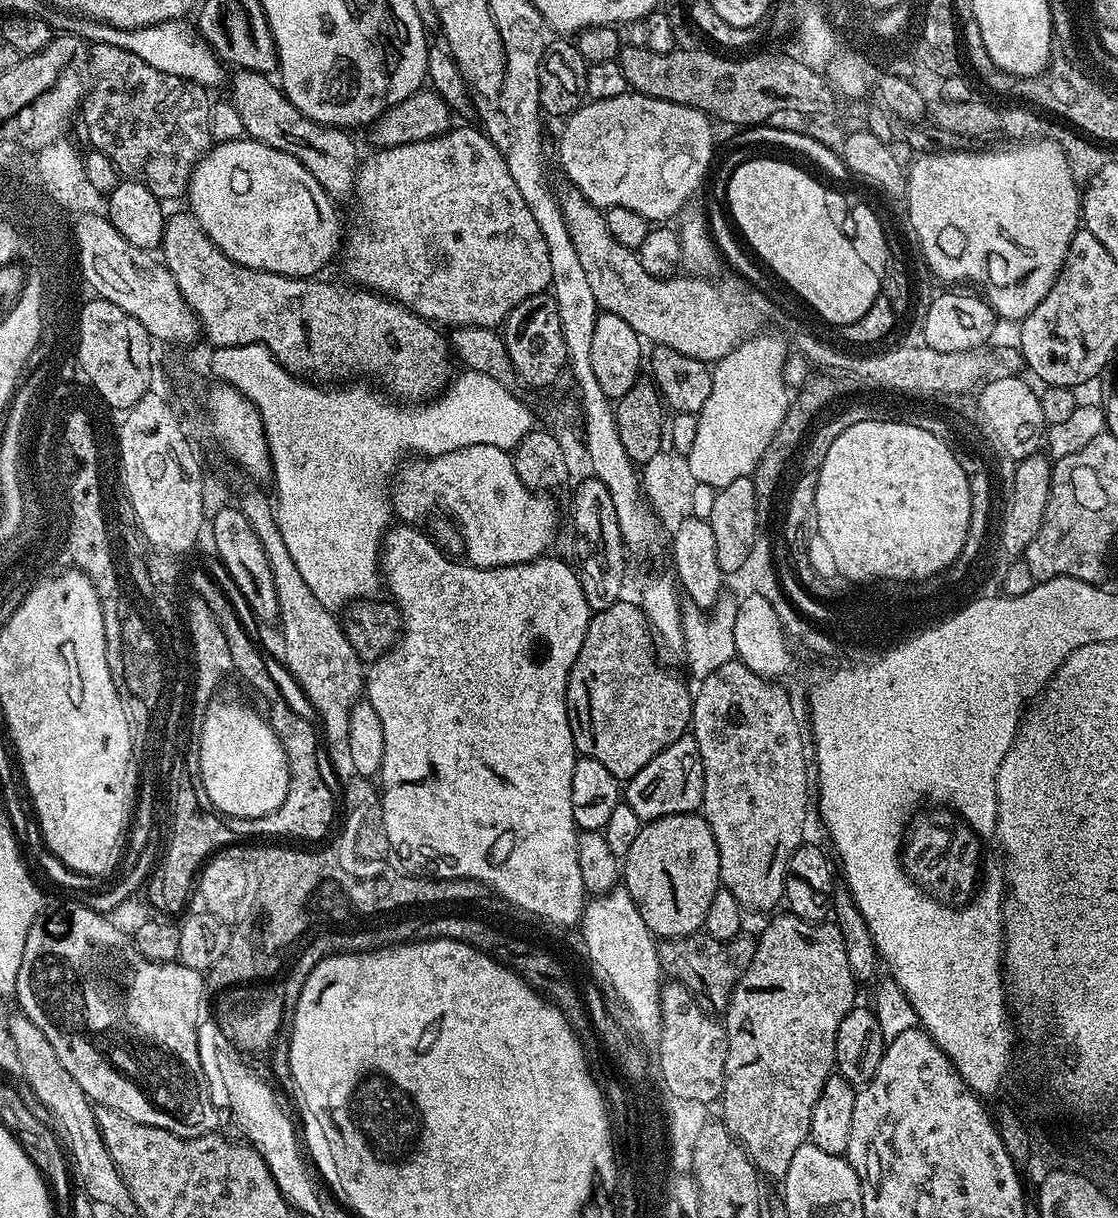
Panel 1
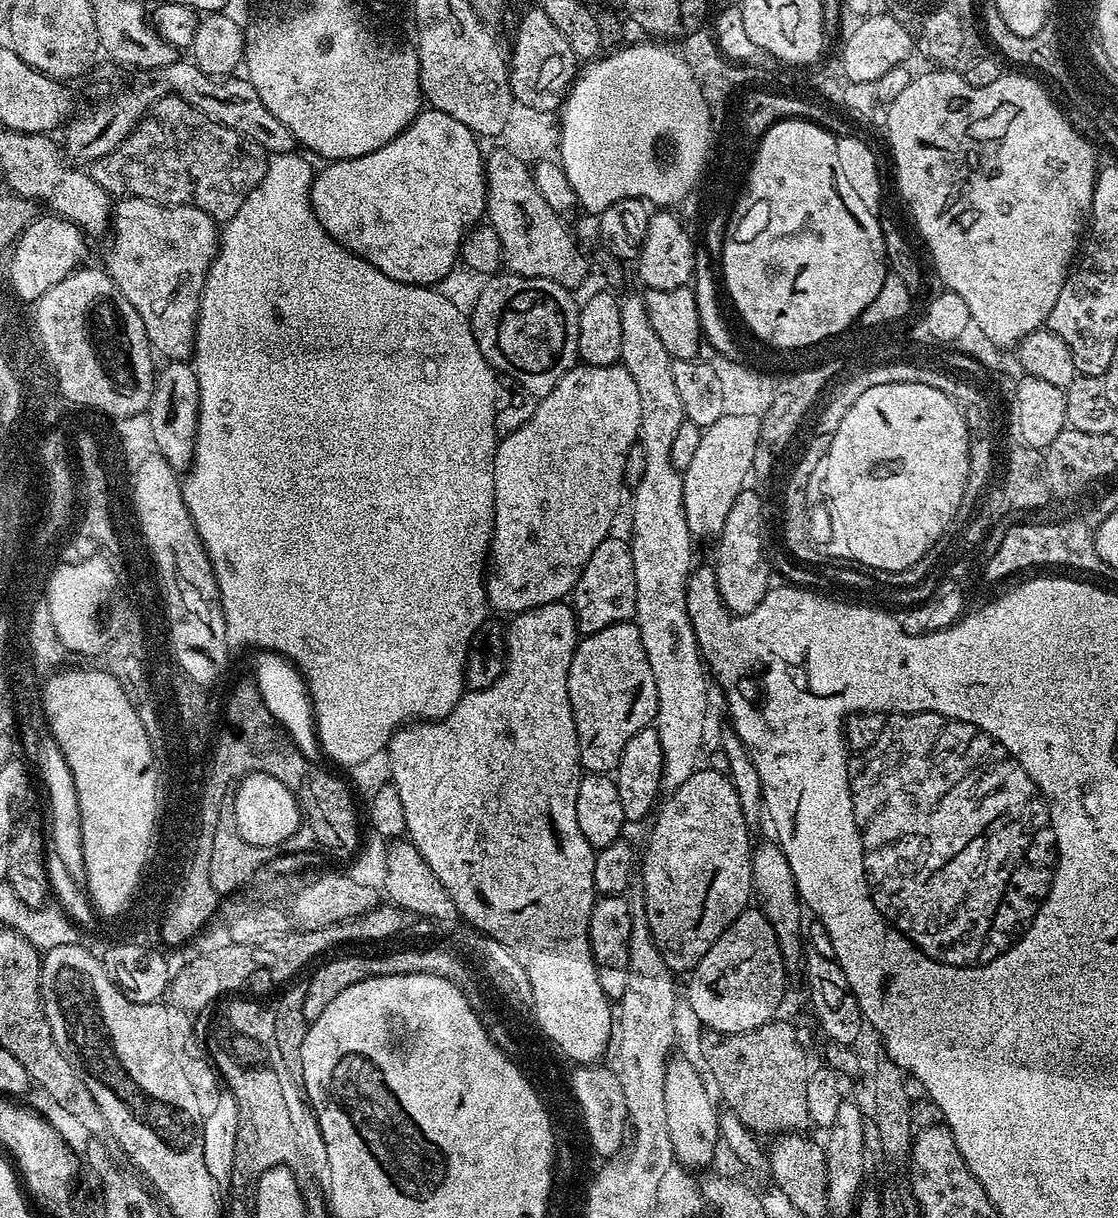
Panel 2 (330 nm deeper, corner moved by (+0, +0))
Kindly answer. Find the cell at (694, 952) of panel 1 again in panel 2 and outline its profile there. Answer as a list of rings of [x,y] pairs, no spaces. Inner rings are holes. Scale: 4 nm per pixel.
[[[774,1018],[772,1019],[772,1021],[769,1022],[769,1024],[764,1024],[761,1028],[756,1028],[753,1030],[753,1032],[739,1032],[738,1034],[726,1034],[725,1032],[709,1032],[707,1030],[701,1031],[701,1036],[700,1036],[700,1056],[702,1059],[704,1059],[704,1064],[706,1067],[708,1067],[708,1072],[707,1075],[710,1077],[711,1080],[711,1076],[712,1075],[712,1080],[711,1083],[714,1085],[715,1088],[715,1084],[716,1083],[716,1088],[715,1091],[718,1093],[719,1096],[719,1092],[720,1091],[720,1096],[722,1099],[724,1099],[725,1101],[723,1102],[725,1105],[727,1105],[727,1107],[730,1107],[732,1109],[734,1109],[739,1118],[741,1119],[742,1123],[744,1123],[745,1127],[747,1127],[749,1130],[751,1130],[753,1133],[756,1134],[761,1134],[760,1132],[772,1132],[771,1134],[779,1134],[781,1132],[794,1132],[800,1129],[803,1129],[803,1124],[807,1125],[809,1123],[809,1119],[808,1119],[808,1111],[806,1110],[806,1090],[808,1089],[808,1078],[810,1075],[810,1067],[808,1068],[808,1056],[806,1053],[804,1053],[804,1048],[802,1045],[800,1045],[800,1036],[798,1033],[796,1033],[796,1028],[794,1025],[792,1024],[787,1024],[786,1021],[784,1020],[780,1020],[781,1018]]]

